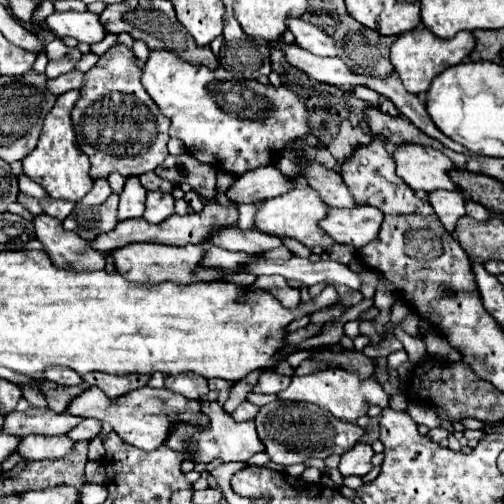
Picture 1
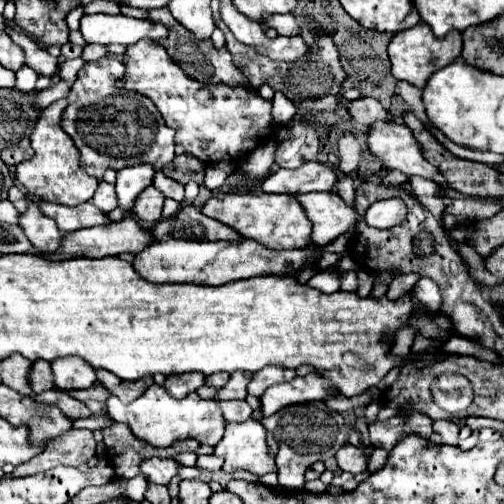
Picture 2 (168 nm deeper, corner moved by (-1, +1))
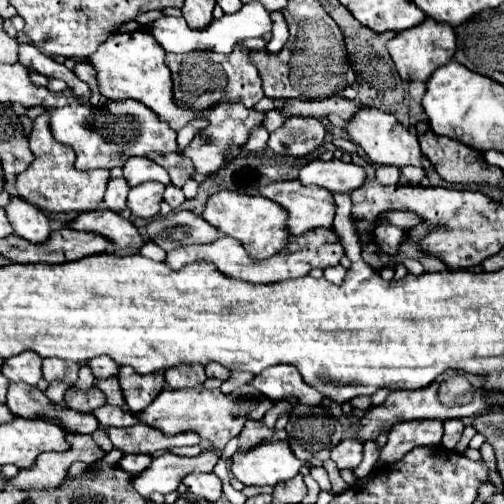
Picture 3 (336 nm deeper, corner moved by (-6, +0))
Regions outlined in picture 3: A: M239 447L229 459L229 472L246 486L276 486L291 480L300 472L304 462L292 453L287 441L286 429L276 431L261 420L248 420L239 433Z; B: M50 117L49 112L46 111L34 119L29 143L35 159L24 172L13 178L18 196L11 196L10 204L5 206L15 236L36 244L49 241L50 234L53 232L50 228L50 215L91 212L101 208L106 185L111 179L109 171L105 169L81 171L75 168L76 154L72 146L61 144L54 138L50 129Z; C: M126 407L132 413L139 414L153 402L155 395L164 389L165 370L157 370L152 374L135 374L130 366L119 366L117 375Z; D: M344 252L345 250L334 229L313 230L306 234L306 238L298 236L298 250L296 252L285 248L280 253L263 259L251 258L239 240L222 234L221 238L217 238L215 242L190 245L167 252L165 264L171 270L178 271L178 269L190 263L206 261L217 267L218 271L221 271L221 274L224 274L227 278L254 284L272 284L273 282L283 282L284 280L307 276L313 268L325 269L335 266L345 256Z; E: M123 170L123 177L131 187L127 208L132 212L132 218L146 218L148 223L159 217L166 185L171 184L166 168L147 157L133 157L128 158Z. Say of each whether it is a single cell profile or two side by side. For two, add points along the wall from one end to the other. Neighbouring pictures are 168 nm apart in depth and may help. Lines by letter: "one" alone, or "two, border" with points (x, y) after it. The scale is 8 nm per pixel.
A: two, border (286, 439), (263, 438), (250, 446), (240, 448)
B: two, border (18, 196), (34, 205), (50, 214)
C: one
D: one
E: two, border (165, 185), (157, 181), (148, 181), (131, 187)

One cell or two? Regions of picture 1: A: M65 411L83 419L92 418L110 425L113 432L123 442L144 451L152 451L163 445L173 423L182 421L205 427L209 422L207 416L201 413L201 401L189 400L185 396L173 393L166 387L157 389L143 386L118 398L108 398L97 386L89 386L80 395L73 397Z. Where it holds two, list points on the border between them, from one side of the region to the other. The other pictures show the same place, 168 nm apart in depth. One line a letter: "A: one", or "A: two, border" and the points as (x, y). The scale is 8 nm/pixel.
A: one

